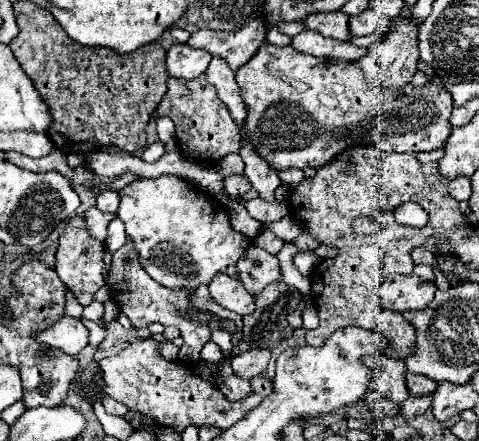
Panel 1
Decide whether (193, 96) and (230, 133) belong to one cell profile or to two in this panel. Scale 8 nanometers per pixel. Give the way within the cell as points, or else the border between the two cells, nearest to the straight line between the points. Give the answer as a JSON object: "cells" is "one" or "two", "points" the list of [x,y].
{"cells":"one","points":[[216,130]]}

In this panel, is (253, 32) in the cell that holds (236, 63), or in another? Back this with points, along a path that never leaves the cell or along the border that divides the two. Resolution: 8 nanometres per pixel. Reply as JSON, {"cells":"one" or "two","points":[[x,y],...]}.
{"cells":"one","points":[[243,46]]}

